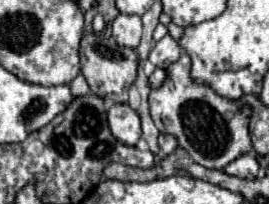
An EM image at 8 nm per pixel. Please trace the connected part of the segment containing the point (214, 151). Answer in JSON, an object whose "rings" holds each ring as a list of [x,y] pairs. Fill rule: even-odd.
{"rings":[[[182,52],[180,60],[174,62],[166,74],[166,82],[160,88],[150,90],[150,114],[160,132],[176,136],[190,158],[204,168],[222,170],[238,156],[252,152],[248,134],[248,108],[238,110],[236,102],[222,98],[210,86],[200,86],[194,82],[190,76],[190,58],[186,52]]]}

